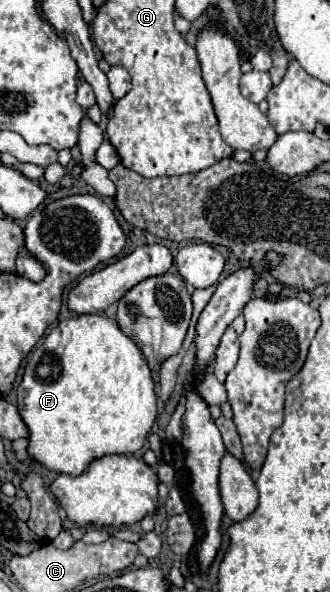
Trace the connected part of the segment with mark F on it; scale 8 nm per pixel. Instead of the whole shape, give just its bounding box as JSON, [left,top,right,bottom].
[17,314,157,476]

